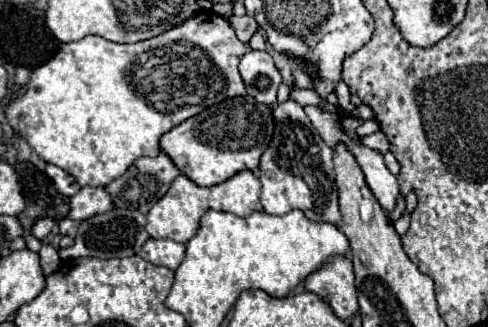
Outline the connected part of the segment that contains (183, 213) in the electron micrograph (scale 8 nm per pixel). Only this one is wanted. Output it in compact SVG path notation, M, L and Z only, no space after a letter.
M240 171L232 179L220 183L220 185L214 185L214 187L200 187L200 185L192 183L186 175L178 175L176 181L172 183L172 187L166 191L166 195L148 211L146 231L154 239L172 239L178 243L186 243L196 235L200 217L208 209L228 211L238 217L248 217L254 211L262 211L260 191L262 191L260 179L252 171Z

